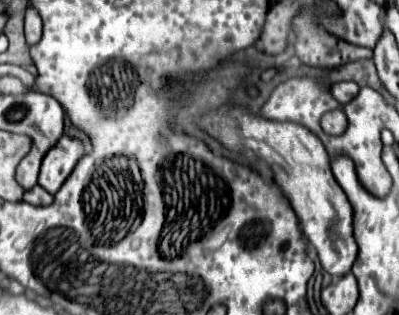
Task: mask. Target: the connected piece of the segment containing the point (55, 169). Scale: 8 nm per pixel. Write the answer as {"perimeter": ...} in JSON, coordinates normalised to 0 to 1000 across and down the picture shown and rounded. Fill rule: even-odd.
{"perimeter":[[[155,429],[105,511],[95,587],[105,587],[120,613],[135,619],[155,594],[155,581],[170,568],[170,556],[180,549],[190,517],[206,505],[206,492],[211,492],[211,454],[190,435]]]}

